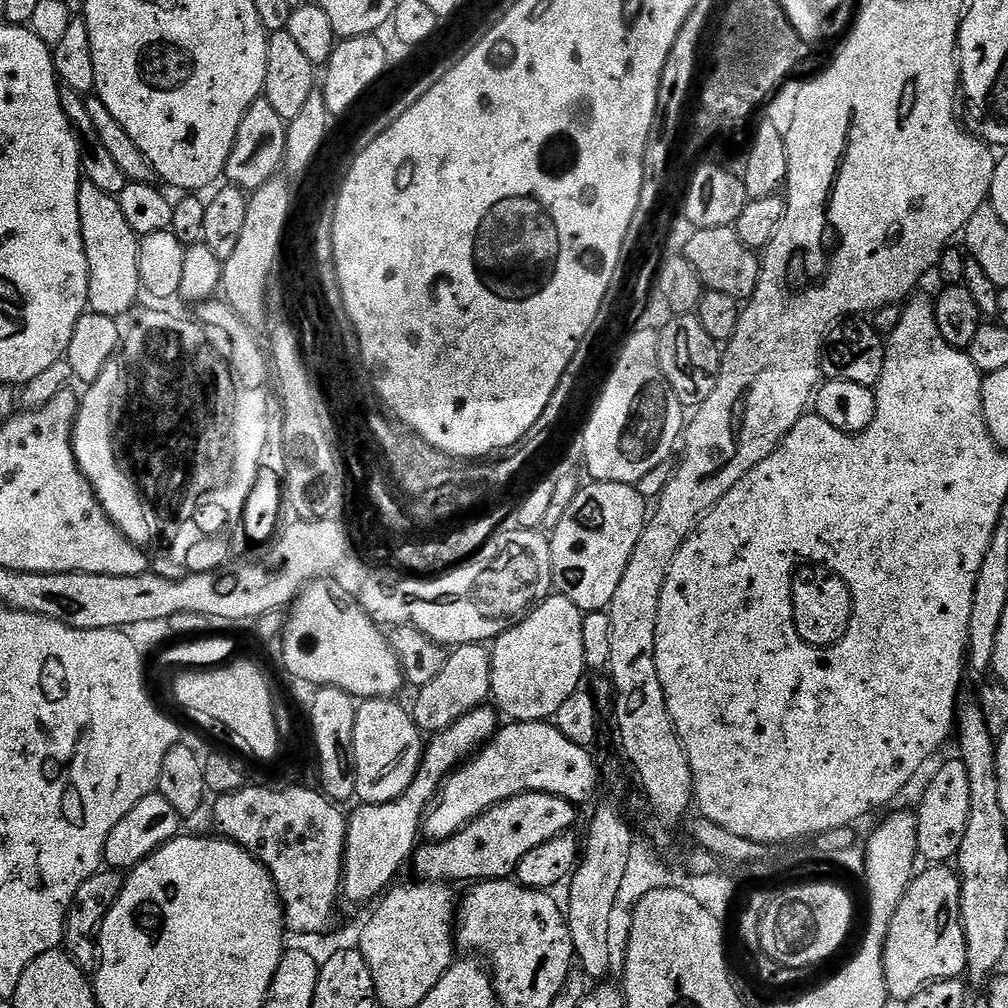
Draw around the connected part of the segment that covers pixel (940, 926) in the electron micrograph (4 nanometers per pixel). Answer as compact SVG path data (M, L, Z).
M928 866L925 869L906 890L902 906L898 906L897 913L890 922L889 936L885 938L885 982L888 995L893 1000L909 1000L928 984L933 984L936 980L955 980L963 977L968 970L967 940L960 920L960 877L948 866Z

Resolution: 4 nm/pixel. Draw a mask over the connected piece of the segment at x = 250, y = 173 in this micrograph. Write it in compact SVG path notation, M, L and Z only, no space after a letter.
M263 98L255 100L238 125L238 134L230 150L230 158L226 158L224 176L227 183L231 187L242 188L245 193L251 194L259 190L266 181L273 179L279 173L276 171L285 163L287 133L288 125L275 112L274 106L270 106L270 102Z

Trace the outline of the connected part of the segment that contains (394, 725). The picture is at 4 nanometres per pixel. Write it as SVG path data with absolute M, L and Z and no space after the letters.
M379 696L373 700L360 700L354 718L352 739L352 766L356 777L355 799L362 804L394 802L414 782L426 747L425 737L416 724L411 711L399 704L399 699Z

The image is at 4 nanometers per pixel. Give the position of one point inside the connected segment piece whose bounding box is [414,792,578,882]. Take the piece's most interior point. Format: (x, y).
(489, 848)

